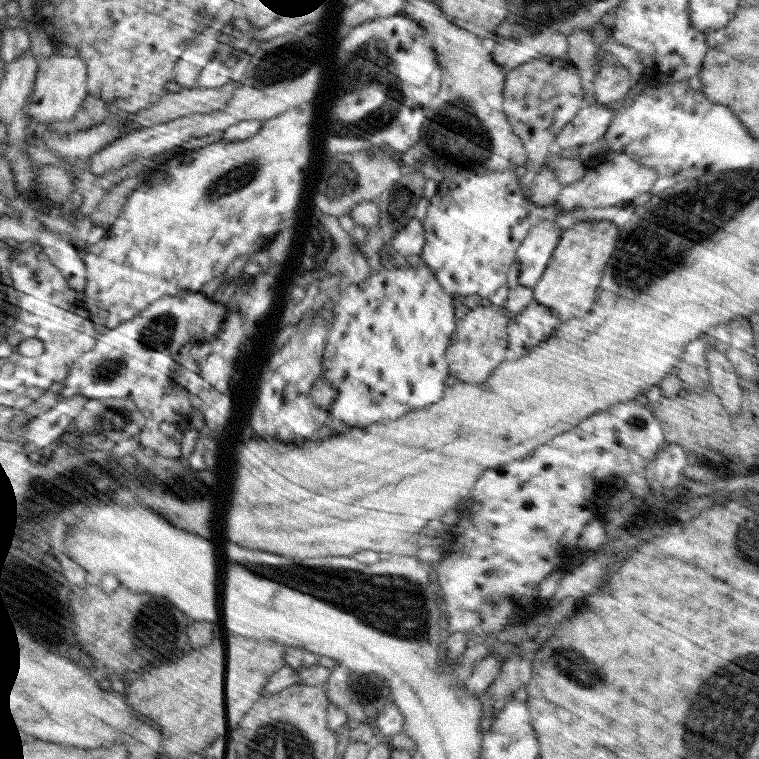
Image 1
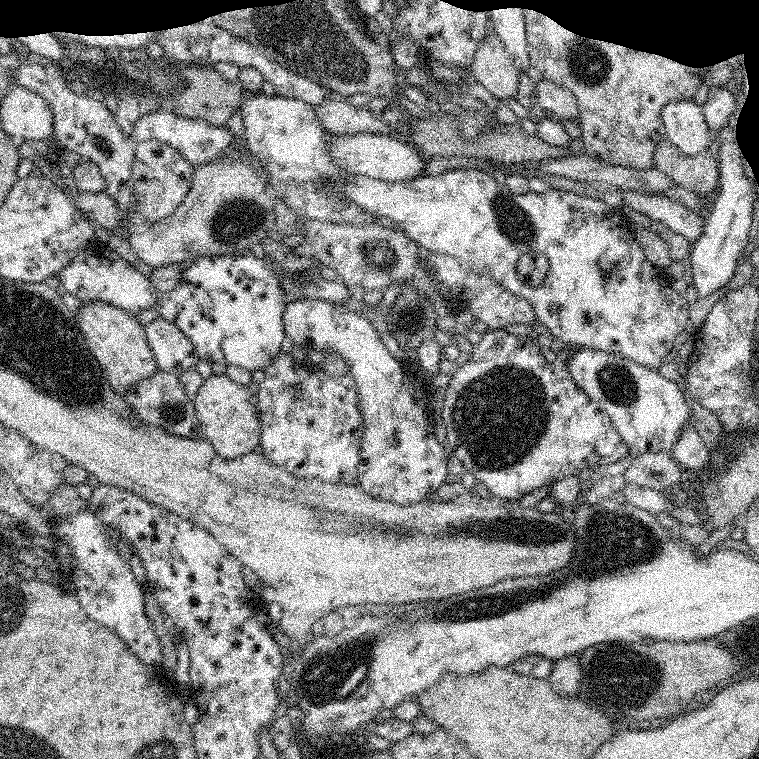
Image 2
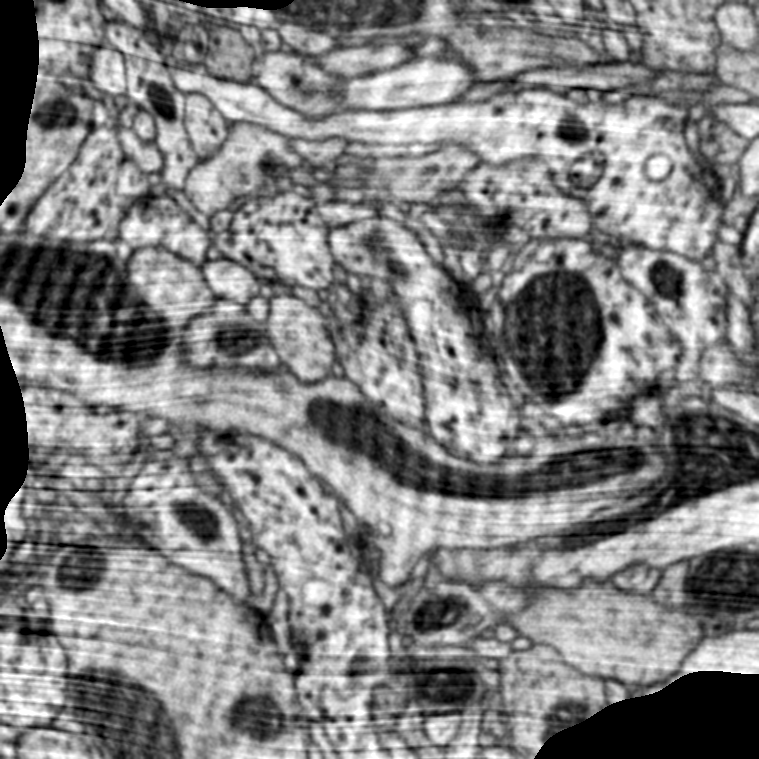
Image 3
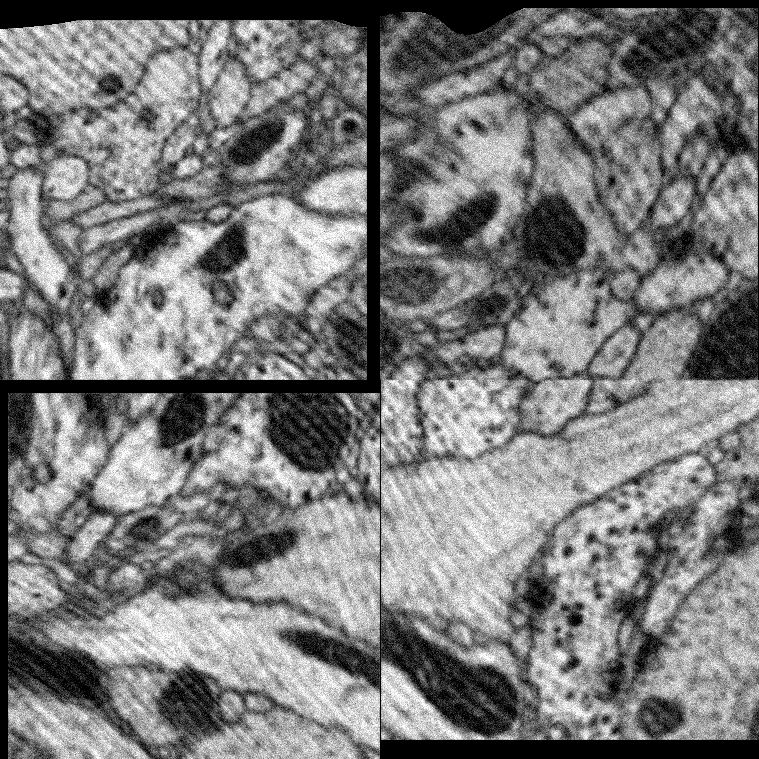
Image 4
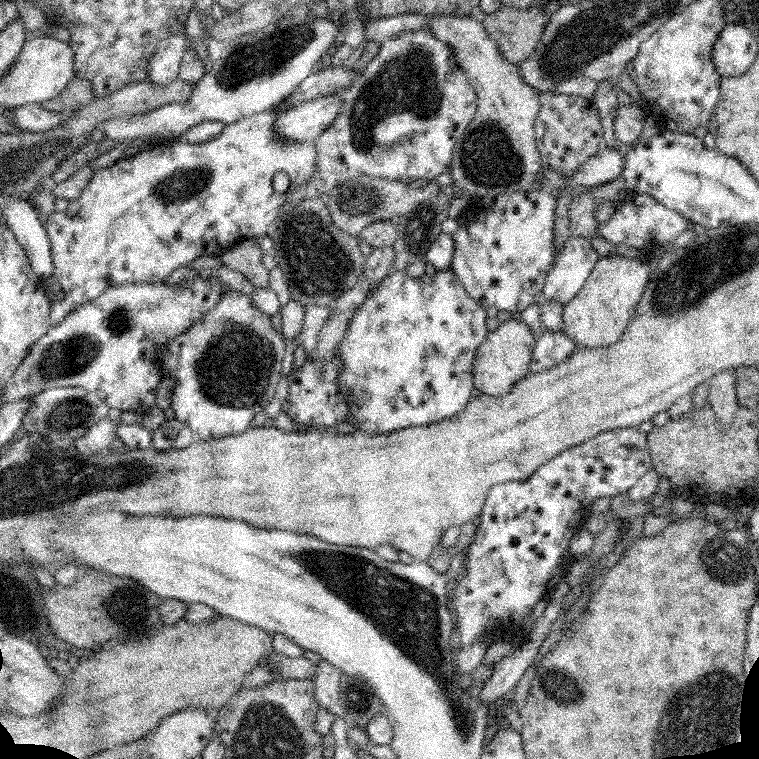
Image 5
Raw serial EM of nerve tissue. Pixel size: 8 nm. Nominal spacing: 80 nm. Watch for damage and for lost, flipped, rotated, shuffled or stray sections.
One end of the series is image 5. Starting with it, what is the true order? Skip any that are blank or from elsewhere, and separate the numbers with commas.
5, 1, 4, 2, 3

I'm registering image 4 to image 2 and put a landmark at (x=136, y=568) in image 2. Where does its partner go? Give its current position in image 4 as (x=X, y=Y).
(x=662, y=535)

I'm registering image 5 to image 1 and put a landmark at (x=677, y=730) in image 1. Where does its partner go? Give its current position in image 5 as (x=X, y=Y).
(x=643, y=742)

